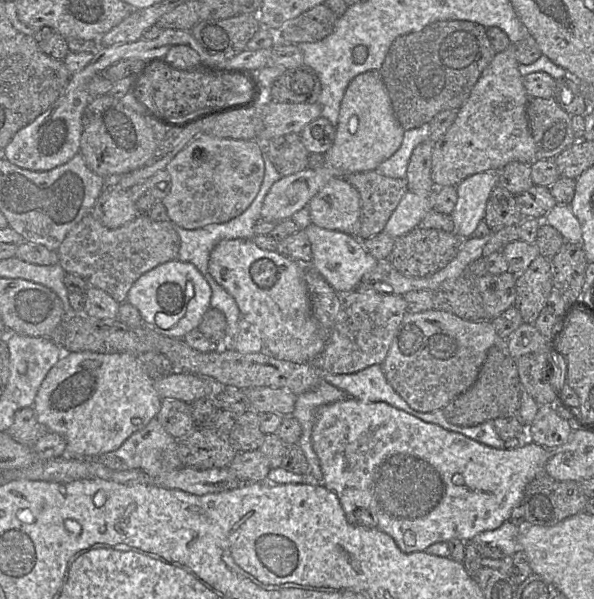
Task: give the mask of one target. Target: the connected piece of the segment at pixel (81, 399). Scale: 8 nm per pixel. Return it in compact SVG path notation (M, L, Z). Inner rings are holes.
M64 353L42 382L34 405L37 419L49 432L58 433L67 443L67 456L92 458L113 452L135 432L143 429L161 409L162 398L154 387L154 378L144 369L141 357L131 353Z

